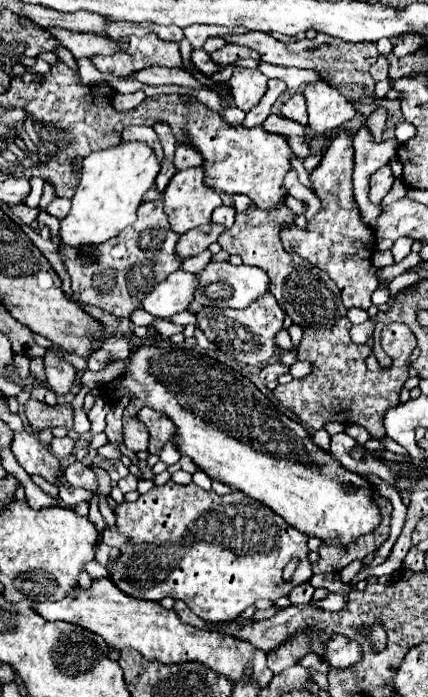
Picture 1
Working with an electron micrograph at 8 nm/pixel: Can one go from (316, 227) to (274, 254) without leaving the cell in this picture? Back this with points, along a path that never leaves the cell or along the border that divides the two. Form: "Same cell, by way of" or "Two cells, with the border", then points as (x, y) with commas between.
Two cells, with the border (294, 224), (285, 224), (281, 228), (280, 239), (283, 248), (287, 252), (300, 255), (300, 257), (308, 260), (312, 265), (319, 267), (334, 281)

